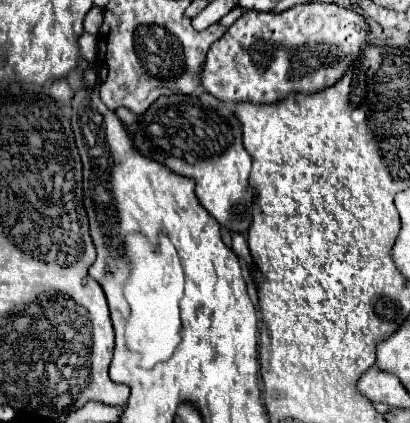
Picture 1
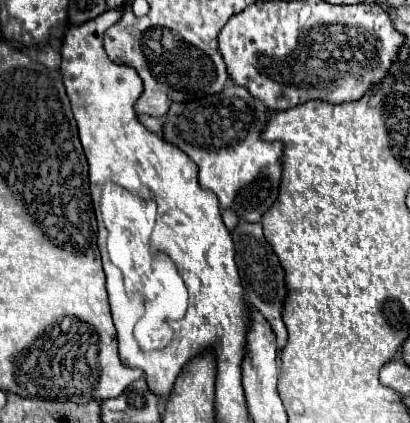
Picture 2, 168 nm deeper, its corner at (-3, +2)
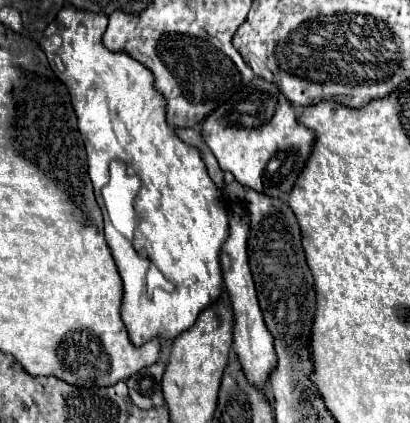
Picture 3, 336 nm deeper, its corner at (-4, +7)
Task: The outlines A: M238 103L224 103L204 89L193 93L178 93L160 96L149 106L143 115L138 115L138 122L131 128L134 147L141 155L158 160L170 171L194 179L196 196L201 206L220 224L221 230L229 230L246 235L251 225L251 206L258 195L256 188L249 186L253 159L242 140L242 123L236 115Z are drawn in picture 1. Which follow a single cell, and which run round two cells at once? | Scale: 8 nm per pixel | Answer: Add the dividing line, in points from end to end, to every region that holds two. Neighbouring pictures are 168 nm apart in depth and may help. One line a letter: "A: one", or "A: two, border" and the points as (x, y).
A: one

